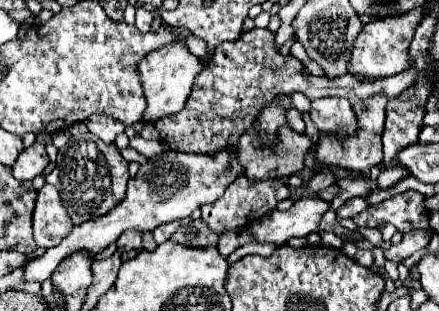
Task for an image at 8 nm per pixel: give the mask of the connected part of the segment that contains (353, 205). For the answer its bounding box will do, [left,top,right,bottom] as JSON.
[336,199,368,219]

